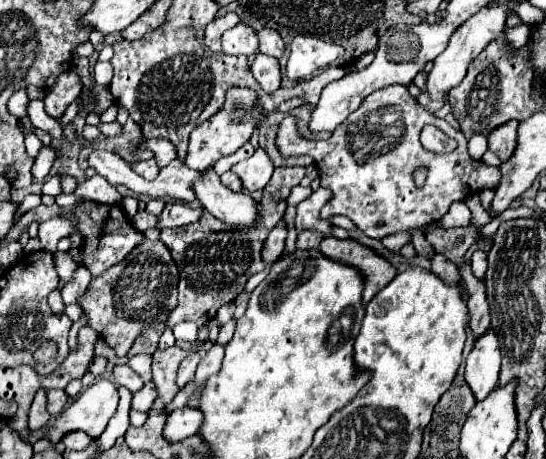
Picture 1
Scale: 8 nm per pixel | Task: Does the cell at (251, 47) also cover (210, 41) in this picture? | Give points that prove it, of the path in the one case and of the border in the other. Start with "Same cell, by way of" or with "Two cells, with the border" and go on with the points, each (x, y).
Two cells, with the border (220, 52), (222, 49), (221, 37), (223, 33), (236, 27), (240, 22)

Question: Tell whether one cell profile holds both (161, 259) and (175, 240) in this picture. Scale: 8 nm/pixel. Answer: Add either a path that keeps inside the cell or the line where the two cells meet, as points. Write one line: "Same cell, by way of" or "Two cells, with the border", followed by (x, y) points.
Two cells, with the border (160, 238), (170, 249), (179, 270), (178, 307), (170, 314), (167, 323)

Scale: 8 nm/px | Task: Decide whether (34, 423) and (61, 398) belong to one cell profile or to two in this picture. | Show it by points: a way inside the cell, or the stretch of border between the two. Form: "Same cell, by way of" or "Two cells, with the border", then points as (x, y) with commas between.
Two cells, with the border (46, 390), (46, 408), (48, 409), (48, 412), (51, 416)

